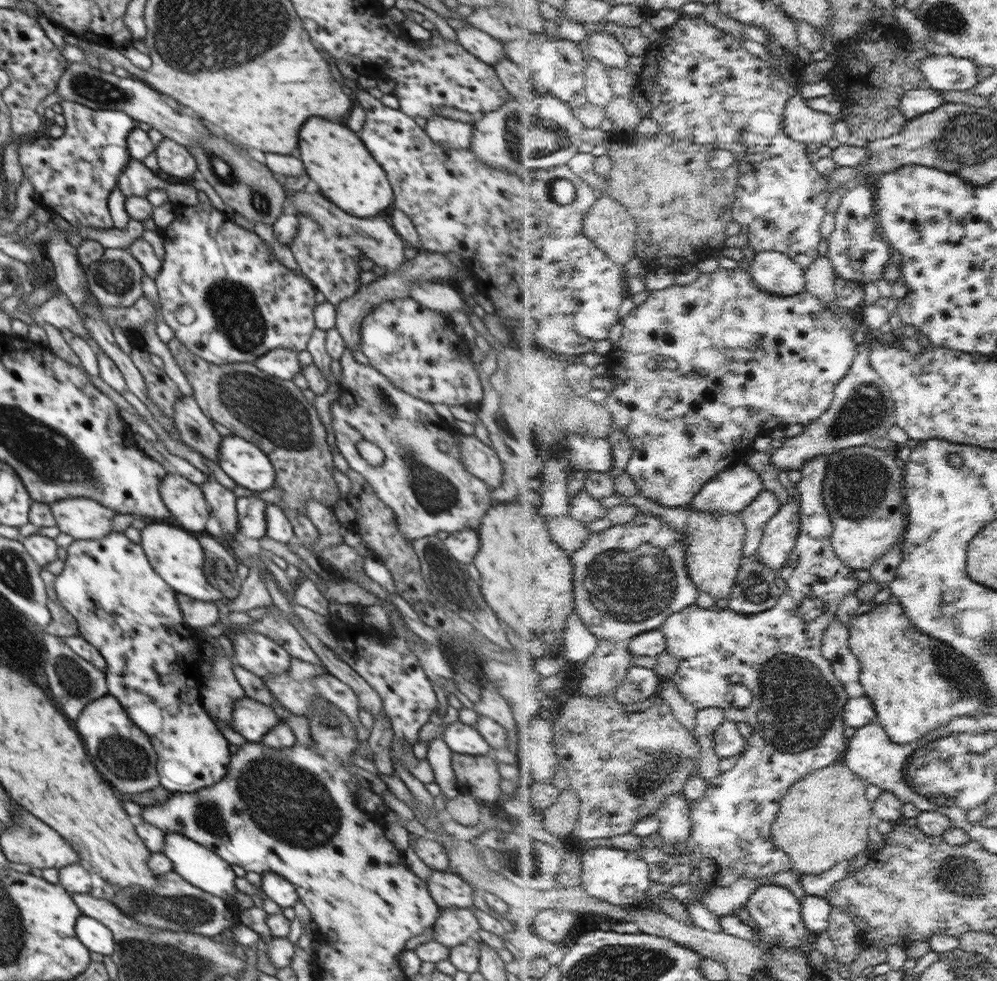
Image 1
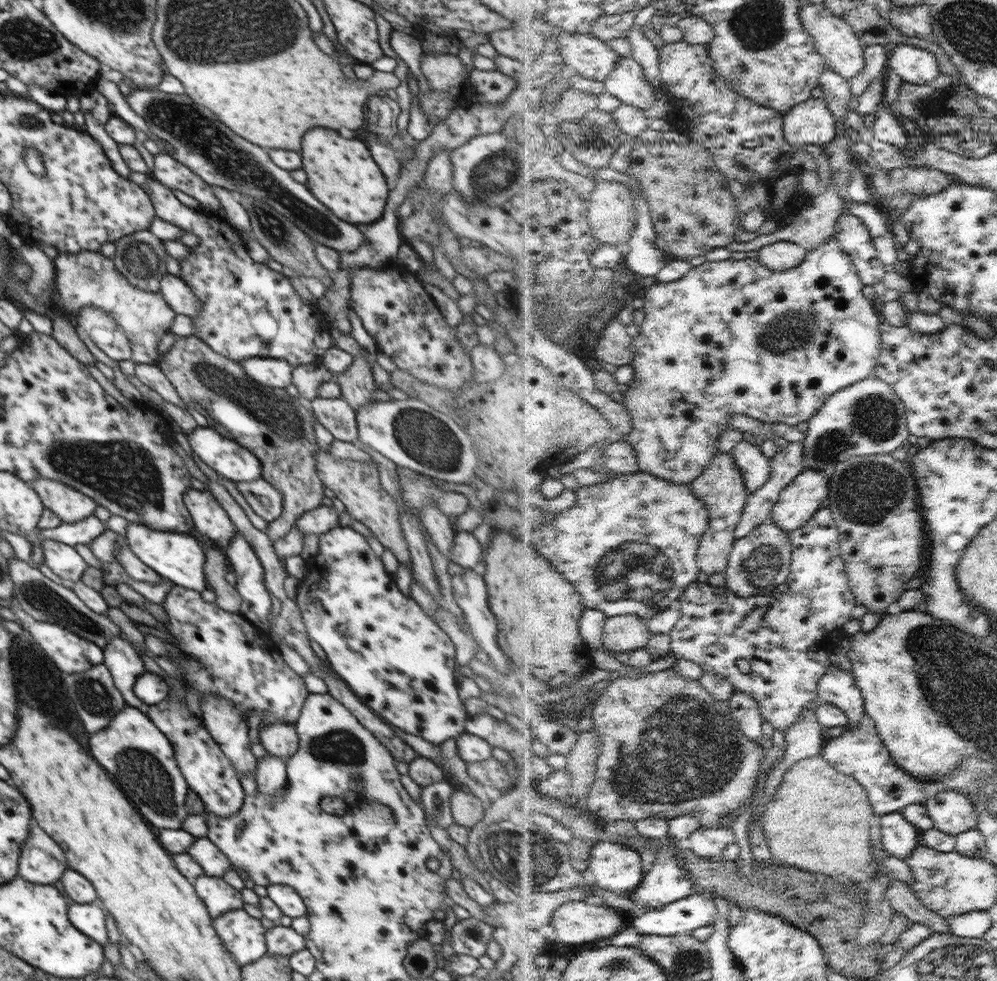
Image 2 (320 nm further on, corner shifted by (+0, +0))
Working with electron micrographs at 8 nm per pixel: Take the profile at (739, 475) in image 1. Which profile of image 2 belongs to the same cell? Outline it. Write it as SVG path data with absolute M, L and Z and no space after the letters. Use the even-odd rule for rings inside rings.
M744 440L733 450L733 453L743 470L750 492L758 492L771 480L773 459L764 454L761 446Z

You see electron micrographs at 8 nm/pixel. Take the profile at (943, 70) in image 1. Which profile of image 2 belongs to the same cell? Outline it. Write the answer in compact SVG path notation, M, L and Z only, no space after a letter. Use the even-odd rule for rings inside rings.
M901 43L891 52L891 70L901 75L902 80L925 85L940 76L938 54L918 46Z

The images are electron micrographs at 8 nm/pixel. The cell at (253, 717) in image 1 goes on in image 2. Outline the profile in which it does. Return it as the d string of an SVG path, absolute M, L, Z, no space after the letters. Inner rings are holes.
M277 721L272 725L260 727L260 743L269 754L287 762L297 753L299 736L294 725Z

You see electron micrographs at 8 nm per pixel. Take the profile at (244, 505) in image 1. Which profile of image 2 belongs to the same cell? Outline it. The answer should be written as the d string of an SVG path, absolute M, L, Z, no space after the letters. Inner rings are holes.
M262 476L255 481L236 483L236 486L252 510L268 523L282 514L282 493Z

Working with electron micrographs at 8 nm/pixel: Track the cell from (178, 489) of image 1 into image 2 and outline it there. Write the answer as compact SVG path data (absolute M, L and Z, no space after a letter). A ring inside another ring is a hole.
M191 487L184 493L183 501L198 532L212 538L216 546L226 547L238 530L214 495Z

